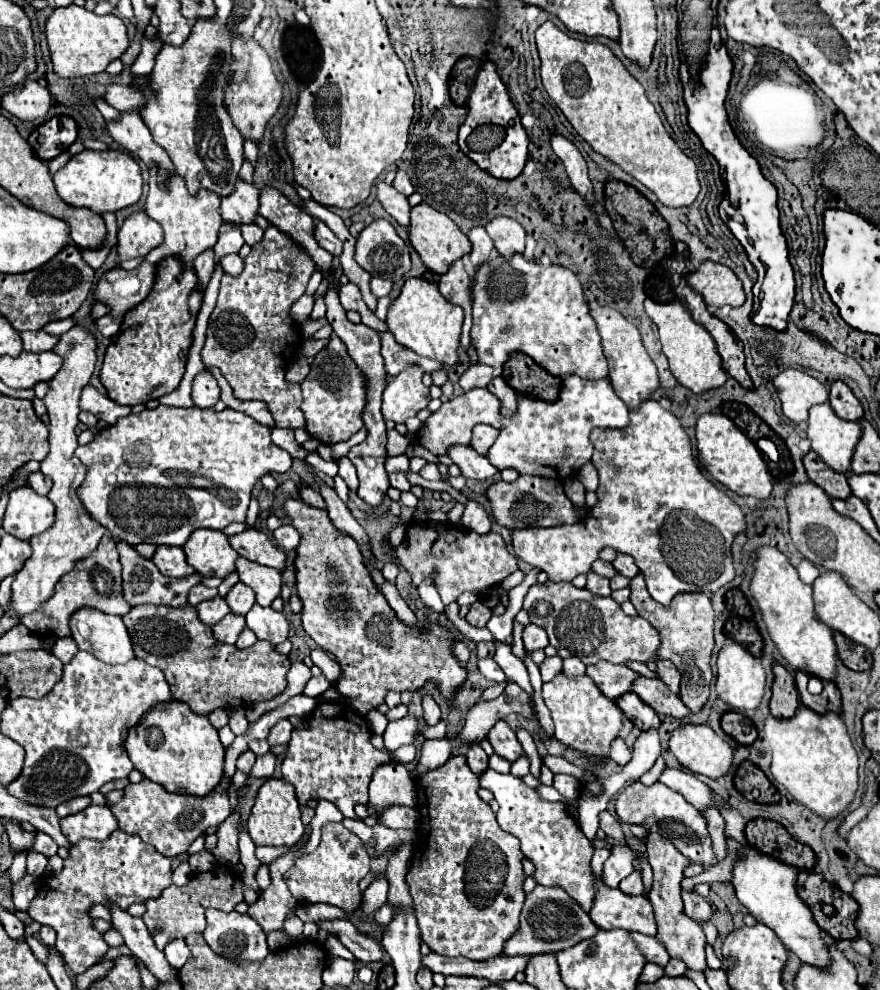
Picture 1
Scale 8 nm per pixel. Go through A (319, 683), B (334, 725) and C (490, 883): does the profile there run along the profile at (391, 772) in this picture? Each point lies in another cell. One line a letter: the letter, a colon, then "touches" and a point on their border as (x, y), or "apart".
A: apart
B: touches (371, 778)
C: touches (415, 791)

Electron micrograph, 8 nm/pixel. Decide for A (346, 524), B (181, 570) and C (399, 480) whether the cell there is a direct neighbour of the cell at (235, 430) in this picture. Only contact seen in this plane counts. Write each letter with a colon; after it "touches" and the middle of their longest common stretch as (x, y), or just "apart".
A: apart
B: touches (169, 544)
C: apart

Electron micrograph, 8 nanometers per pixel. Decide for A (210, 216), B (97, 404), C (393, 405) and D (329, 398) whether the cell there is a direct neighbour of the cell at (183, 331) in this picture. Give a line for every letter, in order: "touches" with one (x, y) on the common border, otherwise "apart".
A: touches (179, 261)
B: touches (117, 402)
C: apart
D: apart

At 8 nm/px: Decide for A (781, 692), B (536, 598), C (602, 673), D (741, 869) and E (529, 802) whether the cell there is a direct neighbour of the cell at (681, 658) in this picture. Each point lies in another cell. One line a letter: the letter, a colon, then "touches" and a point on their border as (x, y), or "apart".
A: apart
B: touches (655, 629)
C: apart
D: apart
E: apart

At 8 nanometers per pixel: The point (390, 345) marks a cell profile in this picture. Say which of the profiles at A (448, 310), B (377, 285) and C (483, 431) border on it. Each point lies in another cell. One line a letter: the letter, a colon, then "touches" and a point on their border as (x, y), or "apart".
A: touches (414, 350)
B: apart
C: apart

